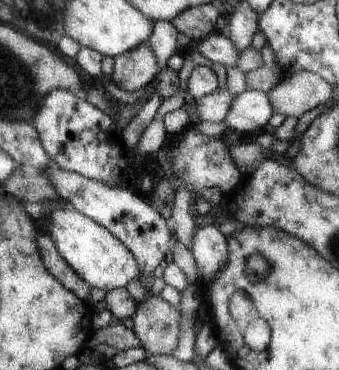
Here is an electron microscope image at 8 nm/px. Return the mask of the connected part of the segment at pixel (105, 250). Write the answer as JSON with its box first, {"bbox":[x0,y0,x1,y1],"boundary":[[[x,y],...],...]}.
{"bbox":[49,209,139,292],"boundary":[[[57,209],[49,216],[49,236],[57,248],[61,258],[76,272],[89,288],[97,288],[105,292],[123,288],[131,280],[139,279],[139,266],[135,256],[123,246],[123,243],[109,234],[103,226],[91,218],[74,210]]]}

